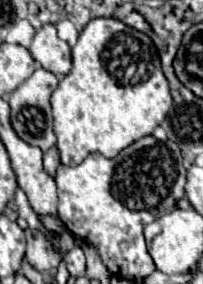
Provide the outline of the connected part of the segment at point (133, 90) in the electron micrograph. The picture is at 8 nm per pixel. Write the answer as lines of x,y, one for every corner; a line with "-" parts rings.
92,19
72,47
72,71
62,77
52,93
54,133
58,137
58,151
64,165
78,165
90,153
102,153
104,157
116,157
122,149
134,141
152,135
152,131
164,121
172,107
172,95
168,79
162,73
158,49
152,39
122,23
120,19

